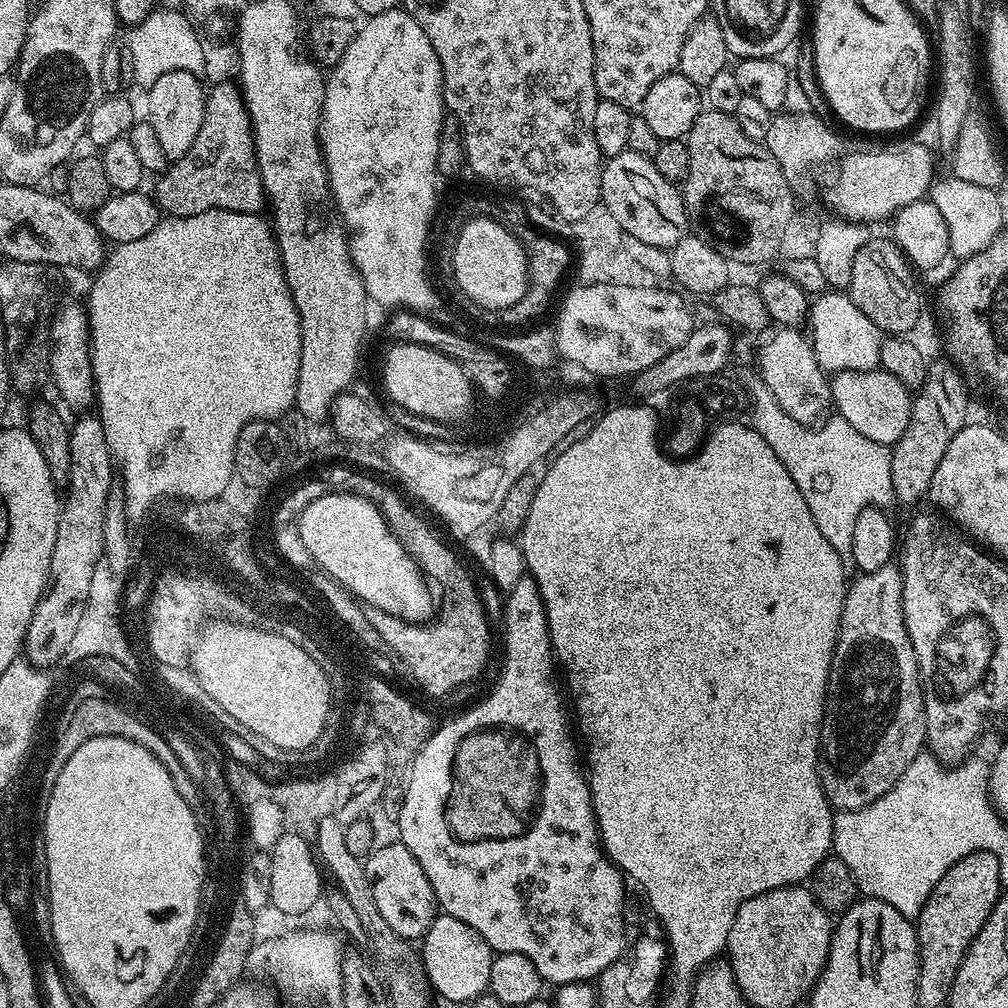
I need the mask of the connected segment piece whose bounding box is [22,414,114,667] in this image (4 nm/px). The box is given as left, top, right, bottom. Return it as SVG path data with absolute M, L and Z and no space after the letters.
M77 415L76 421L71 421L68 433L70 434L70 478L66 485L68 497L63 497L60 506L60 521L58 522L58 534L54 538L54 554L50 558L50 574L48 584L44 587L44 593L40 595L38 606L30 618L30 626L26 630L23 655L29 664L34 667L38 664L48 664L48 660L56 660L60 652L64 652L64 644L70 645L68 636L74 637L74 630L82 625L85 614L80 609L84 604L84 592L89 592L90 582L97 572L97 564L104 554L104 519L108 509L108 495L114 486L114 461L112 451L106 442L106 430L102 430L102 422L99 415Z

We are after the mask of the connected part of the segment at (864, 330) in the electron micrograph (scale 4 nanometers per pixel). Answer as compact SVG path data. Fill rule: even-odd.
M824 294L819 297L820 301L820 344L818 340L818 355L820 364L825 373L835 374L842 371L870 371L880 368L880 342L882 333L858 306L854 306L852 297L847 294Z

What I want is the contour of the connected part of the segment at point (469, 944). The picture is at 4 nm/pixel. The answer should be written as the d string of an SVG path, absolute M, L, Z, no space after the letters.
M447 914L437 915L436 921L424 935L422 947L424 949L419 949L418 955L424 965L424 975L435 995L437 992L442 999L452 1004L467 1005L488 991L494 953L476 931L466 926L466 922L458 922L458 918Z

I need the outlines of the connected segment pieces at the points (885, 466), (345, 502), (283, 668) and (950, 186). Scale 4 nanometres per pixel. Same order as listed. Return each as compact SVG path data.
M775 402L767 403L753 406L751 427L755 428L758 434L762 434L762 438L766 438L766 446L770 446L774 454L778 454L778 462L786 466L790 478L794 478L794 486L802 490L802 498L806 498L806 506L810 506L810 514L814 514L814 522L818 522L818 530L822 530L826 542L834 546L841 558L851 557L854 522L858 522L858 514L873 506L888 506L888 503L893 503L890 476L892 454L889 445L872 442L865 435L858 434L839 414L829 415L819 427L809 426L794 422L794 418L790 418L790 414L786 414L786 410L782 410L782 406Z
M329 491L327 496L310 502L310 506L302 510L298 517L298 525L302 542L316 560L317 566L352 592L361 605L369 609L377 608L410 624L423 624L433 619L434 592L424 571L390 530L382 513L365 496L353 496L351 492Z
M209 623L199 635L196 664L201 672L202 686L221 705L225 713L241 715L240 721L250 722L250 727L267 737L267 745L285 748L288 752L300 752L311 748L323 733L331 710L331 694L328 678L319 668L318 662L310 658L305 650L282 638L258 628L230 624Z
M953 176L947 178L937 179L929 189L928 196L932 204L941 211L942 218L946 219L947 229L950 230L949 253L958 260L968 259L984 250L1003 231L1004 208L995 189Z

